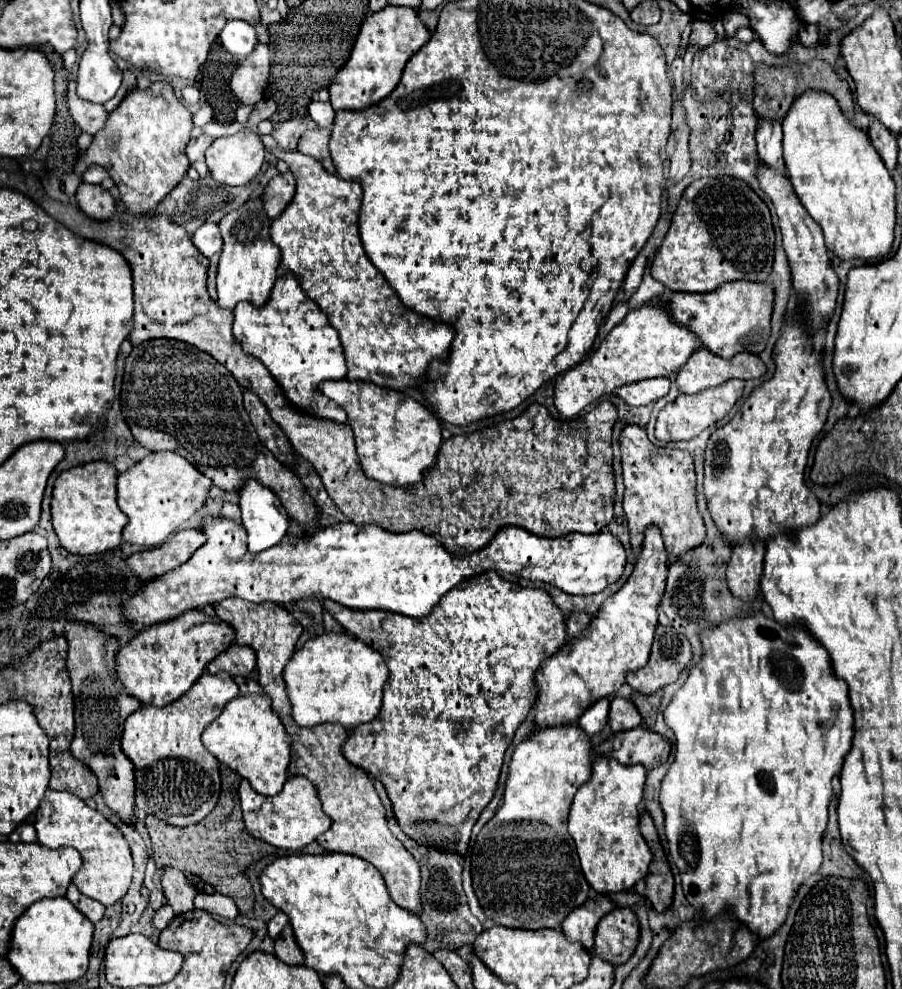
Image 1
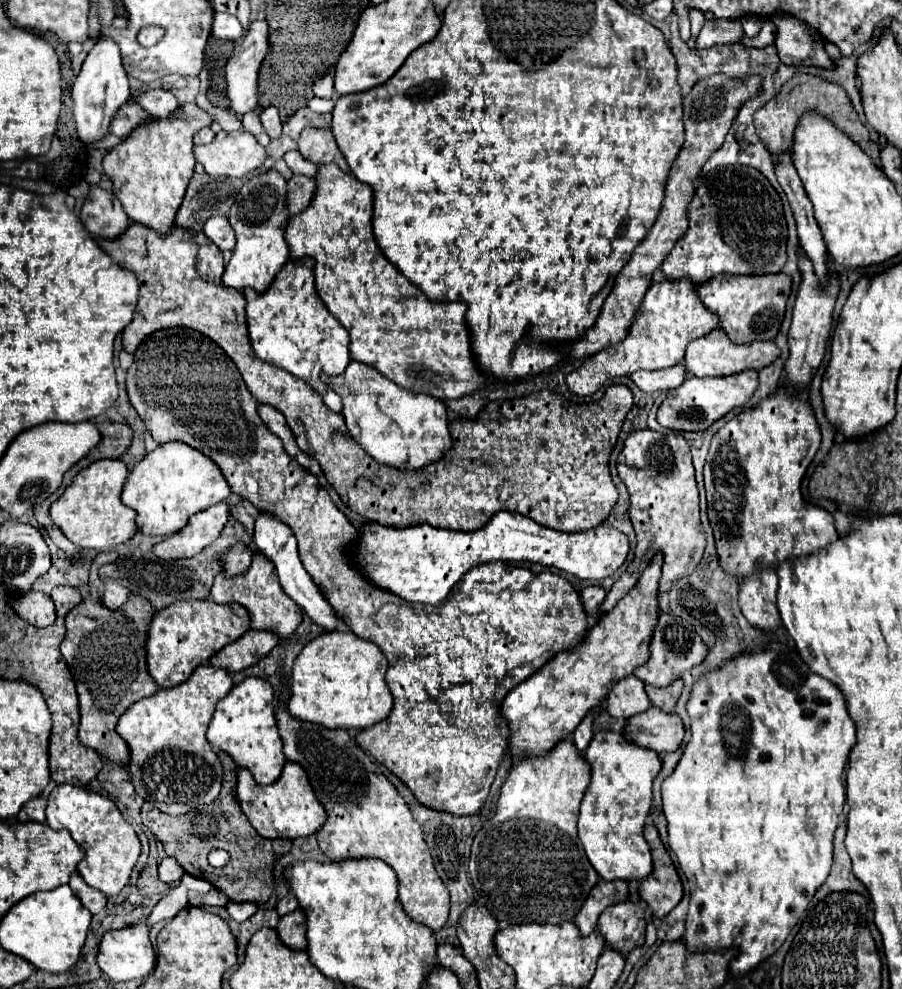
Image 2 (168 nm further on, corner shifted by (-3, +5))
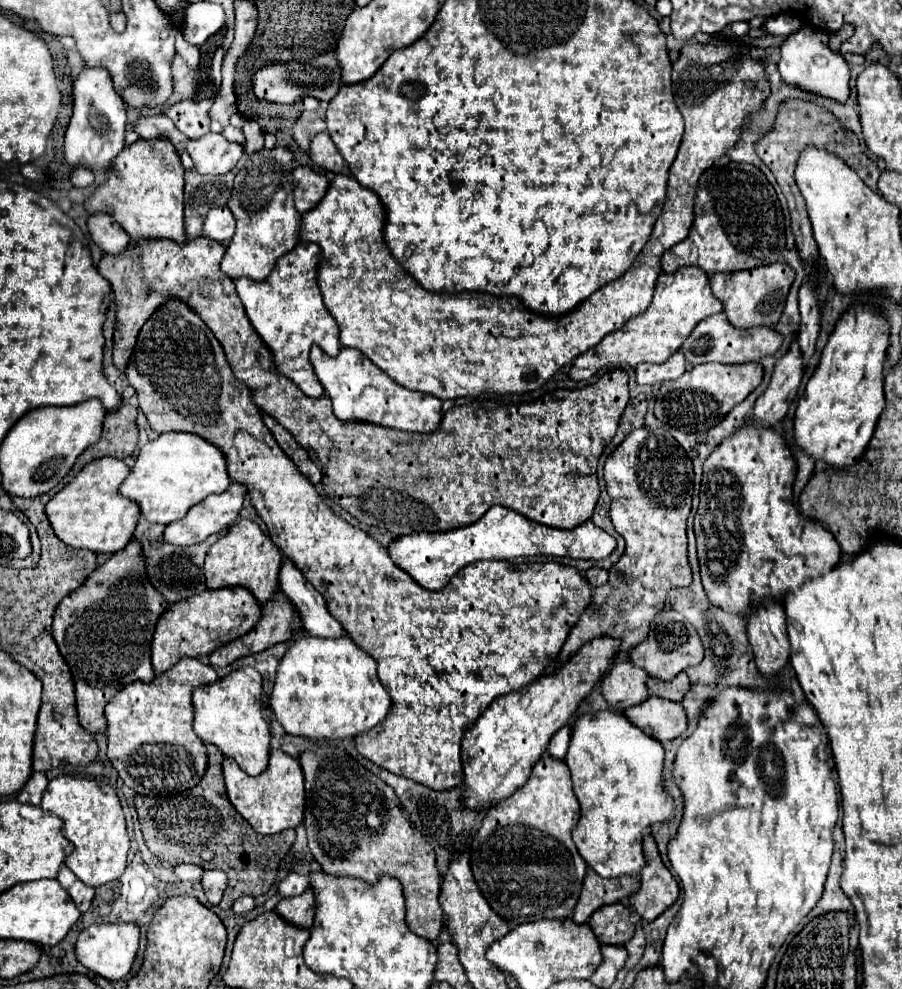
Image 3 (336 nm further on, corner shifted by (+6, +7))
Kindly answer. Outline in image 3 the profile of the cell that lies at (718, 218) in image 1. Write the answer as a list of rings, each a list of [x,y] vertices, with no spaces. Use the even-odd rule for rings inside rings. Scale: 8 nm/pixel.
[[[723,158],[701,174],[695,196],[695,220],[689,230],[689,236],[661,256],[661,270],[667,274],[673,274],[681,266],[697,266],[707,274],[751,270],[779,262],[783,250],[785,250],[785,224],[773,186],[767,182],[765,174],[757,166],[731,162]]]

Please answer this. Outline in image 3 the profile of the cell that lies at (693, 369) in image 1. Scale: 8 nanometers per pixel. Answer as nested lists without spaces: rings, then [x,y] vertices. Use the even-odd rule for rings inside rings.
[[[719,312],[697,324],[697,328],[683,342],[681,352],[685,354],[685,360],[689,364],[705,364],[705,362],[745,364],[745,362],[759,362],[761,358],[775,354],[779,346],[781,346],[781,336],[773,328],[749,328],[749,330],[731,328],[723,312]]]

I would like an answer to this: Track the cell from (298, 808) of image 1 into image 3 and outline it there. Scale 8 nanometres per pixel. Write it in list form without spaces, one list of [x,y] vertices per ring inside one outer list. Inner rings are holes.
[[[271,750],[269,766],[259,776],[245,774],[231,758],[223,762],[223,776],[227,786],[227,796],[235,810],[251,824],[259,834],[279,834],[289,828],[297,828],[303,822],[305,812],[305,790],[303,790],[303,772],[295,758],[283,750]]]

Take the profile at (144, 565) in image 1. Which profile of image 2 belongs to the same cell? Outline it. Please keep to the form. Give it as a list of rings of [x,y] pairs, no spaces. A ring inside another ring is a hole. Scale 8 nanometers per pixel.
[[[226,502],[214,504],[208,510],[194,514],[184,526],[184,530],[158,542],[154,546],[154,554],[164,560],[192,558],[220,536],[228,518],[230,518],[230,504]]]

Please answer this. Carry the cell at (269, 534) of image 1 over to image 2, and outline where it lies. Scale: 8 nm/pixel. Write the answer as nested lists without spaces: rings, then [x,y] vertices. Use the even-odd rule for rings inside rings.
[[[262,514],[258,516],[256,520],[256,530],[254,530],[254,540],[256,540],[256,546],[260,548],[262,554],[266,554],[274,566],[276,566],[276,572],[278,572],[278,578],[280,578],[280,586],[284,588],[284,592],[304,610],[304,614],[310,616],[310,620],[318,626],[322,626],[326,632],[332,632],[336,630],[338,626],[338,616],[334,612],[334,608],[330,606],[330,602],[322,596],[320,588],[316,586],[316,582],[312,580],[312,576],[304,570],[300,558],[298,558],[298,548],[296,548],[296,538],[292,534],[292,530],[282,524],[282,522],[276,522],[276,518],[272,518],[272,514]]]

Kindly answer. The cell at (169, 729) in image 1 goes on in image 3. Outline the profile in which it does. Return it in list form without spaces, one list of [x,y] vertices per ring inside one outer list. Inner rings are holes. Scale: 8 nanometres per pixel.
[[[183,658],[169,672],[157,676],[151,684],[131,682],[127,688],[123,688],[119,694],[111,698],[111,702],[105,708],[107,742],[109,742],[107,756],[113,768],[123,778],[123,782],[129,788],[133,788],[137,794],[163,796],[171,792],[183,792],[195,788],[203,780],[203,774],[207,772],[207,752],[205,752],[205,744],[195,736],[191,728],[195,714],[191,696],[195,688],[211,684],[215,680],[217,680],[217,672],[209,664],[205,664],[199,658]]]

